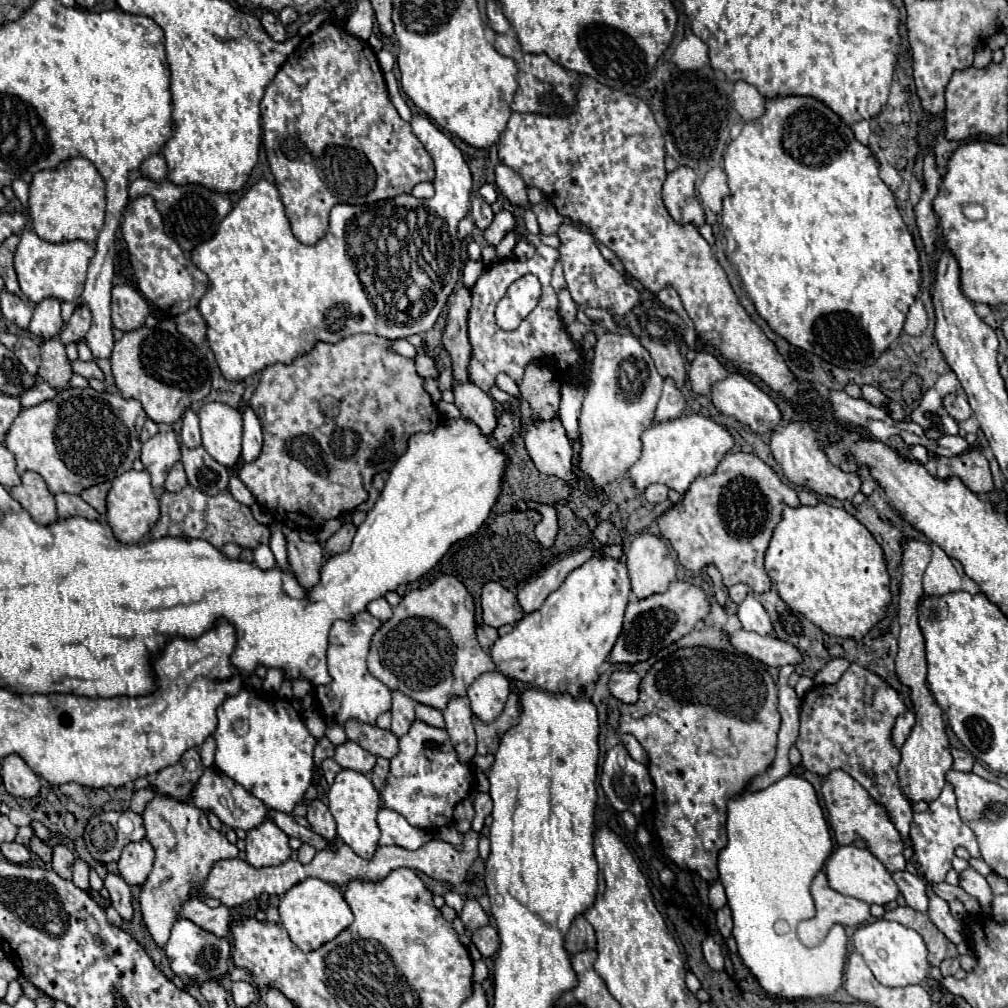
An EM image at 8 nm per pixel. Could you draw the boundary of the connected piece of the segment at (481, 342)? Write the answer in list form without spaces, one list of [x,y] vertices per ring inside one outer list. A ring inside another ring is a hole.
[[[531,236],[531,240],[535,242],[535,248],[537,248],[533,258],[523,260],[523,262],[519,262],[519,260],[497,262],[495,266],[487,268],[479,276],[475,286],[471,288],[471,310],[469,310],[469,316],[467,316],[471,358],[469,358],[467,374],[469,374],[469,380],[475,382],[485,392],[489,390],[489,386],[495,384],[495,376],[501,374],[501,372],[509,374],[519,384],[523,380],[523,372],[525,372],[527,362],[531,362],[533,358],[553,356],[553,364],[557,368],[559,378],[573,378],[579,372],[581,352],[579,352],[579,346],[571,340],[571,336],[563,328],[561,318],[557,316],[557,294],[551,286],[551,270],[553,270],[553,264],[557,262],[557,258],[559,258],[559,252],[551,246],[541,244],[537,236]],[[523,274],[535,274],[541,280],[543,296],[539,298],[537,308],[519,324],[517,330],[505,332],[495,324],[495,306],[503,298],[507,286],[513,280],[521,278]]]

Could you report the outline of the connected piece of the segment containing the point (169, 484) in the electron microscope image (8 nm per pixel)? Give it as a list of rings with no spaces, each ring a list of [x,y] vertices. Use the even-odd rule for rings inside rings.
[[[175,462],[175,466],[171,468],[167,480],[165,480],[165,490],[169,492],[179,492],[183,486],[187,486],[187,476],[185,476],[185,470],[183,470],[183,464],[181,462]]]

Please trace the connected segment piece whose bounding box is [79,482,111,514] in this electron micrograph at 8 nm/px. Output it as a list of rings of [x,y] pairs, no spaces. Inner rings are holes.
[[[103,482],[103,484],[97,484],[97,486],[91,486],[87,490],[83,490],[79,496],[89,504],[93,506],[99,514],[105,514],[105,496],[109,492],[111,484],[109,482]]]

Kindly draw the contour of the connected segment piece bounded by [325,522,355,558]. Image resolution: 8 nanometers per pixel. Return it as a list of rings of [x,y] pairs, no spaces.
[[[351,522],[343,524],[339,532],[335,532],[327,542],[325,542],[325,554],[327,558],[331,558],[331,554],[343,554],[349,550],[351,542],[355,536],[355,526]]]

